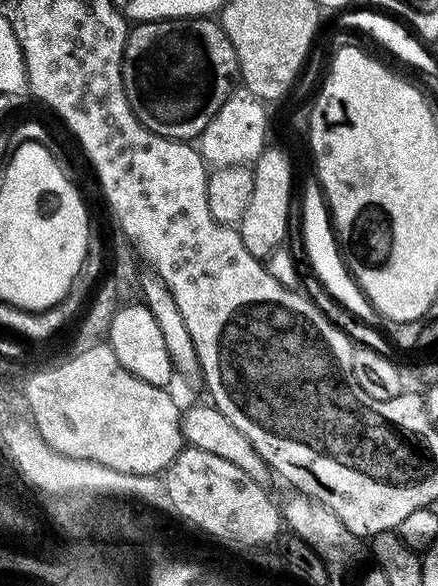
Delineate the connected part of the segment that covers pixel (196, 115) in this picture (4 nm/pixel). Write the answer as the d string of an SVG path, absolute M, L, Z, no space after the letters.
M189 16L181 20L145 20L136 23L128 31L125 50L123 51L123 85L125 86L125 94L135 117L153 134L164 136L170 140L194 141L205 130L205 126L209 126L209 122L215 117L217 110L221 110L224 102L233 95L234 88L231 87L237 84L239 79L237 50L233 50L233 42L229 42L229 38L218 19L206 16Z

